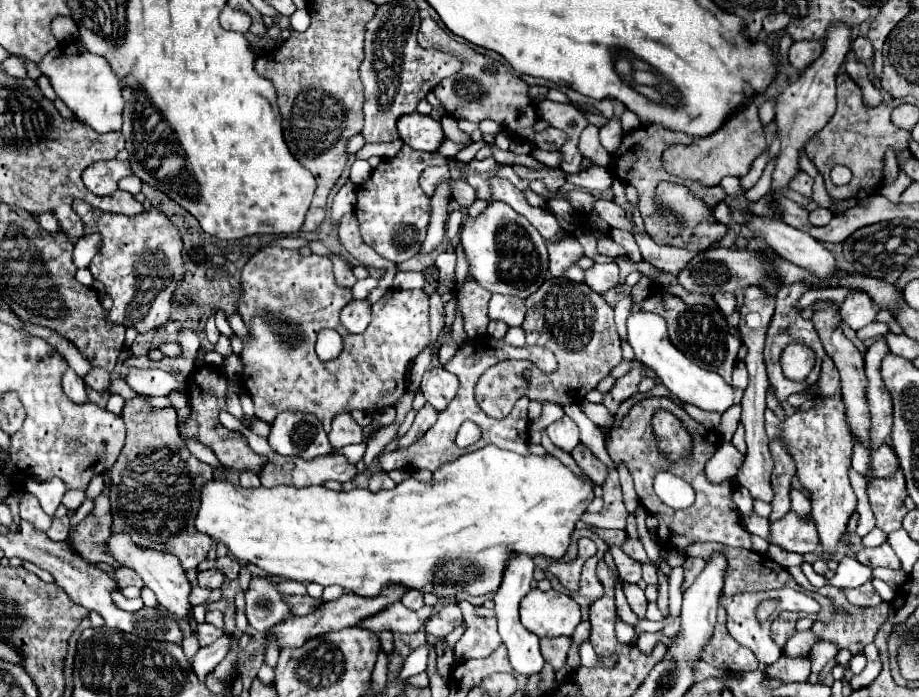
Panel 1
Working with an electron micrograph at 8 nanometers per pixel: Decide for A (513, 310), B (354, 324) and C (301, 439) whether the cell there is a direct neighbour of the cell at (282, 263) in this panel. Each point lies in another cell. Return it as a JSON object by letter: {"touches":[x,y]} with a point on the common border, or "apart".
{"A":"apart","B":{"touches":[348,330]},"C":{"touches":[305,412]}}

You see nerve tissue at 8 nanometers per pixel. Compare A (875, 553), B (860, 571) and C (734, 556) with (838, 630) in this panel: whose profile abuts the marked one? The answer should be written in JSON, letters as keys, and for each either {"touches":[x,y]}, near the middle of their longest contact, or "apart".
{"A":"apart","B":{"touches":[836,586]},"C":{"touches":[790,575]}}

